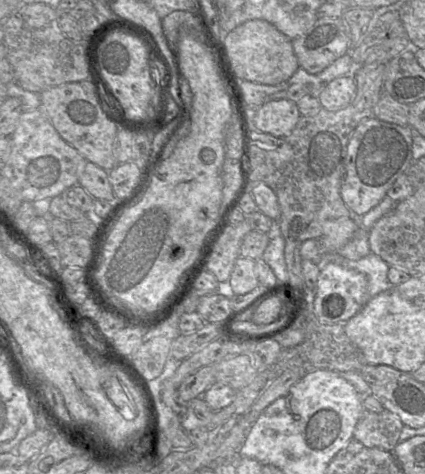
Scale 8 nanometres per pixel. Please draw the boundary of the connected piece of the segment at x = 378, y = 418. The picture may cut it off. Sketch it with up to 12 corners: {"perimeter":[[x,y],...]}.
{"perimeter":[[363,408],[353,439],[392,452],[404,427],[395,413]]}

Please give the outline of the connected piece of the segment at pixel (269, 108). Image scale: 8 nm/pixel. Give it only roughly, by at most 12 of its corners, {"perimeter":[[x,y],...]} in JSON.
{"perimeter":[[276,99],[258,107],[257,131],[285,138],[300,115],[295,102]]}

